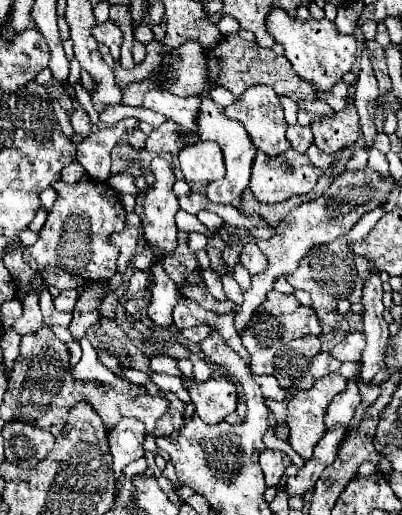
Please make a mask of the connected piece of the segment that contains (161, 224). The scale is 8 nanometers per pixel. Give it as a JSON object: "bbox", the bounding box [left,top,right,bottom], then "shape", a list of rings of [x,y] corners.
{"bbox":[132,157,180,281],"shape":[[[154,157],[154,161],[152,161],[152,173],[154,173],[154,177],[156,177],[154,187],[148,191],[148,195],[138,197],[138,199],[136,199],[136,207],[134,207],[136,215],[140,215],[142,225],[144,225],[144,227],[142,227],[142,229],[144,229],[144,233],[142,233],[142,237],[144,237],[144,247],[142,247],[140,253],[136,253],[136,257],[134,257],[134,261],[132,261],[132,267],[138,269],[138,271],[142,271],[142,273],[146,273],[146,275],[148,275],[148,281],[152,279],[152,265],[154,265],[156,261],[166,259],[168,255],[172,255],[174,249],[178,247],[178,241],[176,241],[178,229],[176,229],[176,223],[174,223],[174,215],[176,215],[176,211],[180,209],[178,199],[176,199],[176,195],[172,193],[172,183],[176,181],[176,175],[174,175],[170,163],[168,163],[166,159],[162,159],[162,157]]]}

